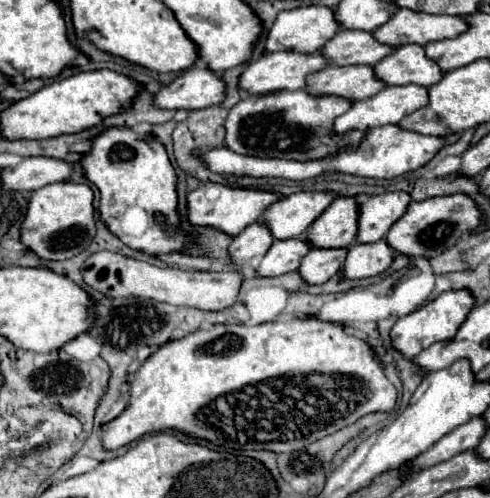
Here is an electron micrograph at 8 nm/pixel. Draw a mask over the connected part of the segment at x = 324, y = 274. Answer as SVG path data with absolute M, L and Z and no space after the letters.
M311 248L301 260L299 276L307 284L323 284L341 270L345 256L347 256L345 248L331 248L331 250Z

